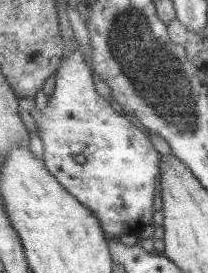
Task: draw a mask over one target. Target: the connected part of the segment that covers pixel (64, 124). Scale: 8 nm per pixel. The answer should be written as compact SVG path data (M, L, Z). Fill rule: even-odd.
M73 38L71 43L73 50L67 56L63 56L58 66L54 89L46 105L41 109L33 107L29 111L37 126L35 132L41 140L43 165L69 195L75 197L95 215L106 240L117 240L121 235L138 236L146 225L152 223L154 209L151 205L155 181L159 175L159 153L153 149L149 136L142 127L113 110L108 100L97 93L92 82L92 71L83 58L83 52L79 50L77 40ZM77 154L84 157L83 163L75 161Z

